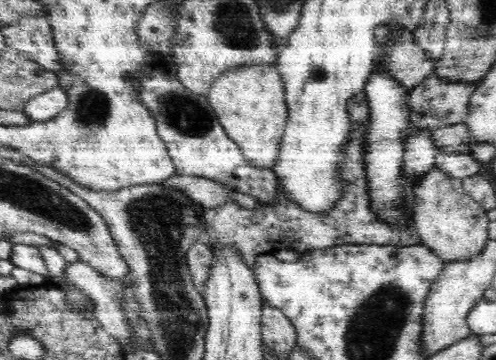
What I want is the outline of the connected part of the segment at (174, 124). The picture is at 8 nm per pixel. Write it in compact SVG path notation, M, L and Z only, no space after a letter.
M148 51L144 56L144 68L140 74L140 103L148 108L156 121L156 131L166 143L178 176L196 176L211 179L228 190L252 196L265 206L278 202L278 182L270 168L261 170L253 166L242 149L228 137L214 108L206 95L187 90L176 76L167 73L168 63L164 53Z

